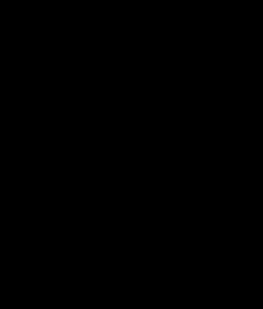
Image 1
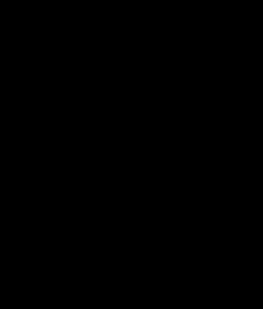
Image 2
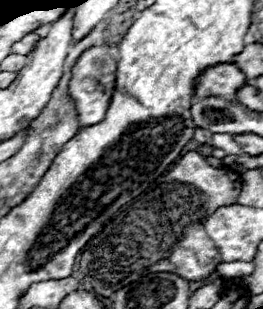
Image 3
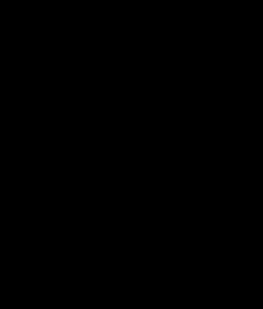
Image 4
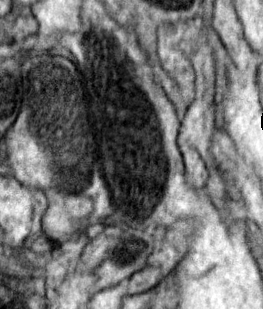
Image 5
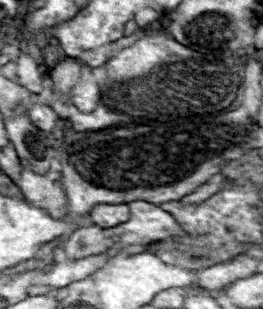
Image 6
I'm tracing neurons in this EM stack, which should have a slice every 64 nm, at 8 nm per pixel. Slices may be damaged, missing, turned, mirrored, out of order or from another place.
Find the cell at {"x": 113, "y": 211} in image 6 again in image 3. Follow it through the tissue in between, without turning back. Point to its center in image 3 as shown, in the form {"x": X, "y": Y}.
{"x": 94, "y": 80}

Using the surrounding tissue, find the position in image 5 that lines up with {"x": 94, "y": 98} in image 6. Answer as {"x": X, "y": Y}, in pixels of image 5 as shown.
{"x": 79, "y": 197}

